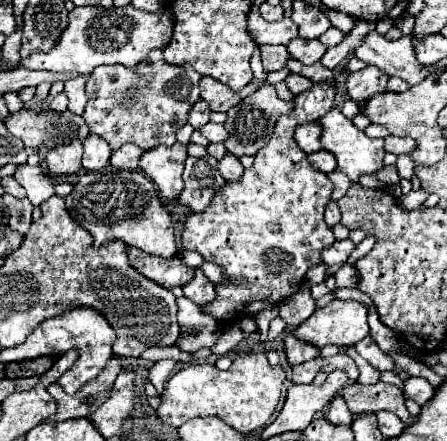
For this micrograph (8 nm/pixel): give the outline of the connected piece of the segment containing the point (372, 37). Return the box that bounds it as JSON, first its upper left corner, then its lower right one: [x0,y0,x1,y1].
[354,32,430,86]

